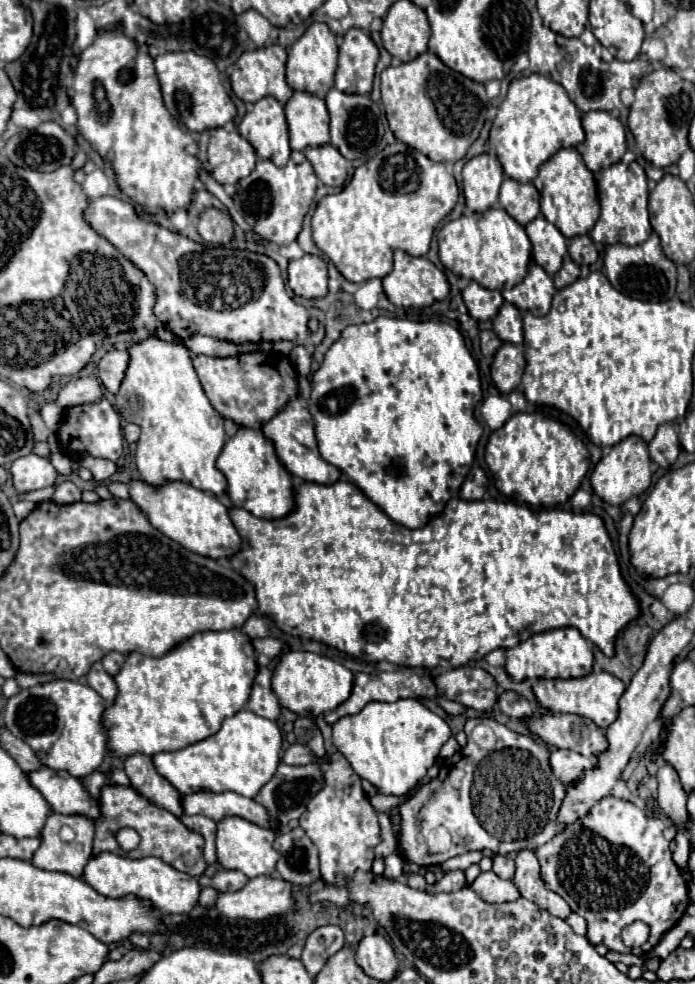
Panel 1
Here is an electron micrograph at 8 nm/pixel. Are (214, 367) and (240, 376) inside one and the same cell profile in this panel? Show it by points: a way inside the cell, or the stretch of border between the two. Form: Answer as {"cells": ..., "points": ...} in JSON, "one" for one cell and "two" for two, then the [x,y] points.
{"cells":"one","points":[[220,371]]}

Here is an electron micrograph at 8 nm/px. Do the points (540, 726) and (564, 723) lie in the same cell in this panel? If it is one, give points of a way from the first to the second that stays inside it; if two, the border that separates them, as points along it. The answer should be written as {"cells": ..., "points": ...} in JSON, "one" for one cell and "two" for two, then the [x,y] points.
{"cells":"one","points":[[549,727]]}

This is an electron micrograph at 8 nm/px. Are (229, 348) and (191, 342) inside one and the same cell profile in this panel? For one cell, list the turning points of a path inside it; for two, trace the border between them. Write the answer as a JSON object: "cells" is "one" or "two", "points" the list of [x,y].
{"cells":"one","points":[[210,346]]}

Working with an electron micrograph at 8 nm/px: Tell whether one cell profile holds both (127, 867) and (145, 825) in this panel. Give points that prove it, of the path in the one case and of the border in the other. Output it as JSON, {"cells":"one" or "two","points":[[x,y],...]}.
{"cells":"two","points":[[92,855],[101,852],[113,852],[113,854],[127,855],[129,858],[134,859],[155,856],[155,858],[160,858],[171,866]]}

